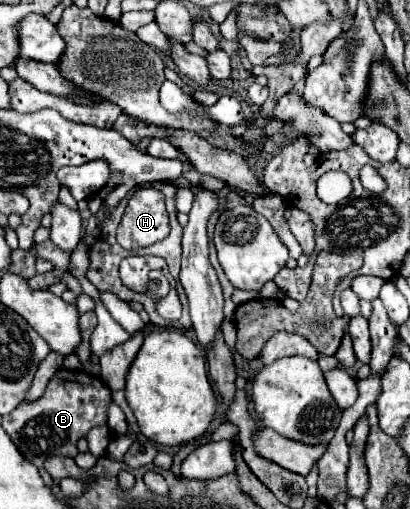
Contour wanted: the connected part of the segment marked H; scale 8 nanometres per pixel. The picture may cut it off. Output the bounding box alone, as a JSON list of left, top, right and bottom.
[118,188,170,250]

